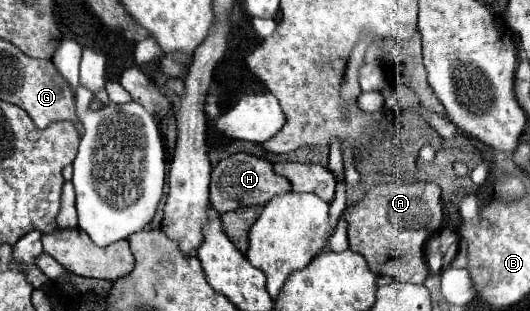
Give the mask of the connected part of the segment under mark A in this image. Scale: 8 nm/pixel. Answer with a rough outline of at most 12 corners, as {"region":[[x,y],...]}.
{"region":[[374,185],[346,209],[370,271],[422,285],[440,187]]}

